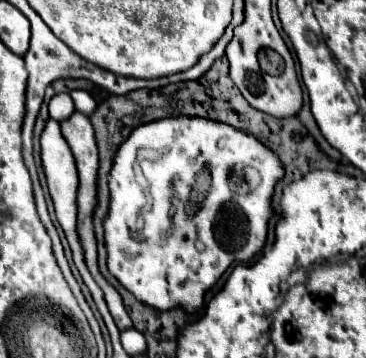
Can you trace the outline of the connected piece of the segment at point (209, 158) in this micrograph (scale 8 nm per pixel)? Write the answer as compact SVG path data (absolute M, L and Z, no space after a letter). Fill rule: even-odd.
M178 115L178 117L166 117L166 119L160 119L160 121L150 121L150 123L144 123L144 125L138 125L136 129L132 129L132 133L128 135L128 139L124 141L124 143L120 143L120 147L116 149L116 155L114 155L114 161L112 161L112 167L110 167L110 173L108 173L108 189L110 189L110 201L108 201L108 213L106 213L106 217L104 217L104 245L106 245L106 253L108 253L108 257L106 257L106 267L108 267L108 271L120 281L120 285L122 287L126 287L140 303L144 303L146 307L152 307L152 309L156 309L156 311L170 311L170 309L186 309L188 313L196 313L200 307L202 307L202 299L204 299L204 293L212 287L212 285L216 285L218 283L218 279L222 277L222 273L234 263L234 261L248 261L248 259L252 259L264 245L266 245L266 237L268 237L268 221L270 221L270 217L272 217L272 213L274 213L274 209L272 209L272 195L274 195L274 187L276 187L276 183L280 181L284 177L284 165L282 165L282 161L280 161L280 157L270 149L270 147L266 147L262 141L258 141L254 135L250 135L250 133L246 133L246 131L242 131L242 129L236 129L236 127L232 127L232 125L226 125L226 123L222 123L222 121L214 121L214 119L206 119L206 117L188 117L188 115ZM182 169L192 169L192 171L199 172L202 169L208 169L208 173L210 173L210 189L208 189L208 195L206 195L206 199L204 199L204 205L200 205L200 210L194 213L194 217L188 217L188 221L184 221L184 227L172 227L172 217L174 217L174 213L176 213L176 205L182 201L182 199L189 200L190 193L192 191L193 185L196 181L197 175L194 173L190 173L194 179L190 179L190 175L186 175L184 179L178 179L178 171L182 171ZM250 171L254 171L256 175L260 175L260 181L258 183L248 183L246 179L250 177Z

